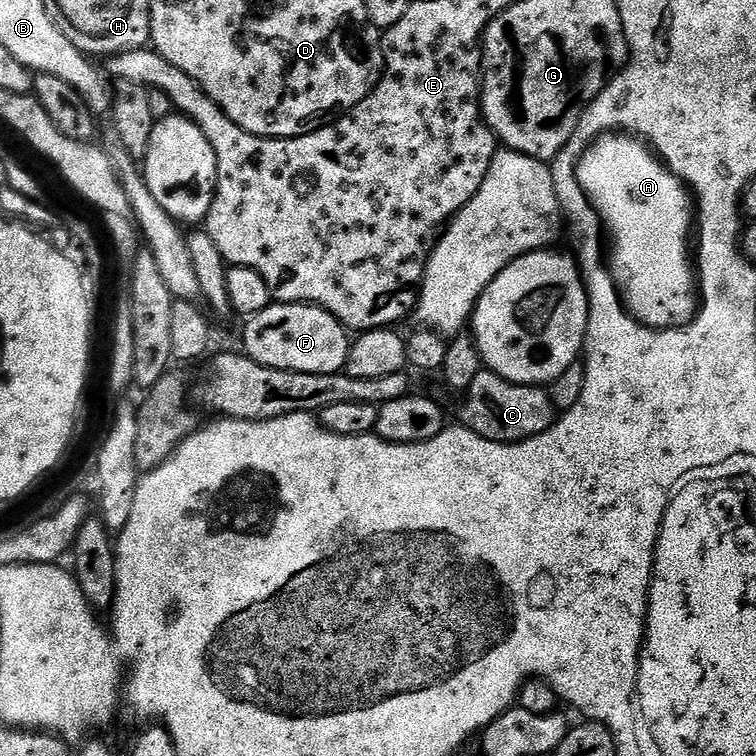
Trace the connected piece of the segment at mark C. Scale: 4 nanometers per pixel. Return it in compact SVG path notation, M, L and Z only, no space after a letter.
M484 370L478 374L478 378L474 378L474 382L468 387L467 392L463 393L462 400L464 400L464 405L460 408L459 423L463 427L469 428L471 432L479 432L488 440L503 444L513 444L519 440L542 434L558 416L557 409L552 407L552 399L548 397L548 393L543 387L515 384L498 374Z

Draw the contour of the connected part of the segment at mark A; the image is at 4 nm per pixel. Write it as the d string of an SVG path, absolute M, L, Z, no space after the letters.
M605 134L597 138L584 151L576 177L588 195L588 201L596 207L607 239L608 236L612 239L610 271L628 311L650 328L675 328L687 324L698 311L698 276L690 251L694 197L688 185L679 180L643 140L627 134Z

